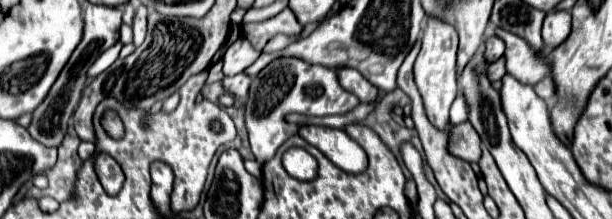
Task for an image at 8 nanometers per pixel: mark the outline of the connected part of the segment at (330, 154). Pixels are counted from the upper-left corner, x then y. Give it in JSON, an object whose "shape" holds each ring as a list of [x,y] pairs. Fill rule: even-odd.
{"shape":[[[303,126],[299,134],[309,144],[327,154],[327,158],[341,170],[357,174],[367,168],[365,150],[353,138],[349,138],[345,130],[325,128],[325,126]]]}

